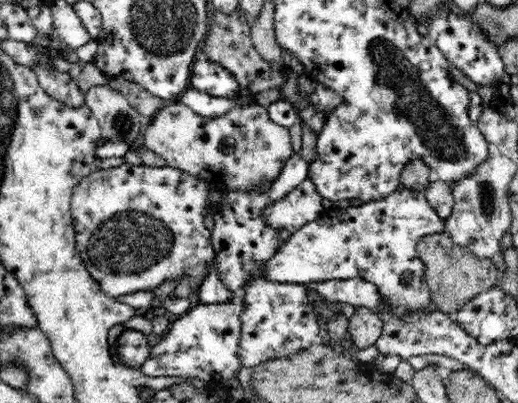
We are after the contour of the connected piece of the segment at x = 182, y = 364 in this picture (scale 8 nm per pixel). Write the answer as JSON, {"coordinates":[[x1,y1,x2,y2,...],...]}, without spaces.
{"coordinates":[[235,293,230,302,224,304,199,303,183,315,172,318,172,322,158,343,151,347,141,371,146,376,183,376,204,380,208,383,225,383,237,378,242,363,238,360,240,332,239,313,243,310,242,294]]}

